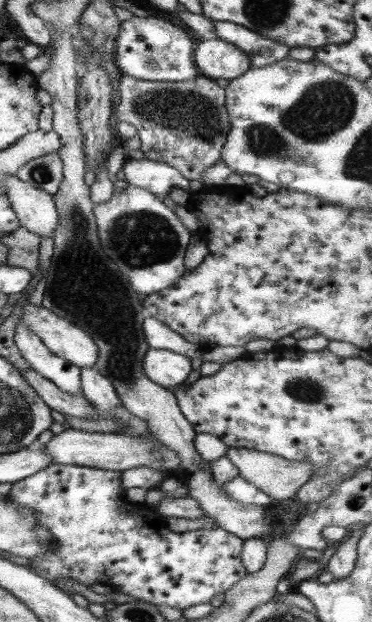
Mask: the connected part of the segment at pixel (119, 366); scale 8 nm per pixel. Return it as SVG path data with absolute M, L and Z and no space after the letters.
M44 22L44 25L52 55L48 68L35 77L35 82L37 89L51 97L52 127L61 143L57 152L63 165L63 178L53 195L58 221L51 237L53 254L44 285L42 306L57 317L71 322L94 341L98 353L93 368L110 381L124 409L146 423L148 433L156 441L176 452L178 471L183 474L187 486L186 495L199 503L204 515L212 519L218 528L241 540L260 538L266 542L276 535L278 528L267 508L242 505L221 491L213 480L209 462L204 461L194 449L196 433L180 413L173 392L156 385L144 375L142 363L148 347L142 323L147 313L142 308L141 296L130 288L127 277L120 274L112 261L102 253L92 213L94 203L90 199L89 186L84 183L85 153L83 133L77 120L76 93L80 68L77 67L75 48L70 45L72 33L59 33L50 24Z

